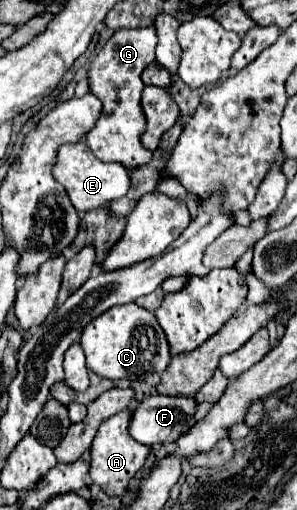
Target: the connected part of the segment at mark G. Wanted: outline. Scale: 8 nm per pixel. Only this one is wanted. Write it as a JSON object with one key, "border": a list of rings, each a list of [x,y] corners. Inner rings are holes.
{"border":[[[153,26],[117,30],[89,68],[89,86],[91,92],[103,102],[103,110],[101,118],[85,140],[101,162],[119,162],[127,170],[135,170],[151,160],[151,152],[139,142],[139,136],[145,132],[145,116],[141,114],[143,82],[139,76],[155,60],[155,44],[157,36]]]}

